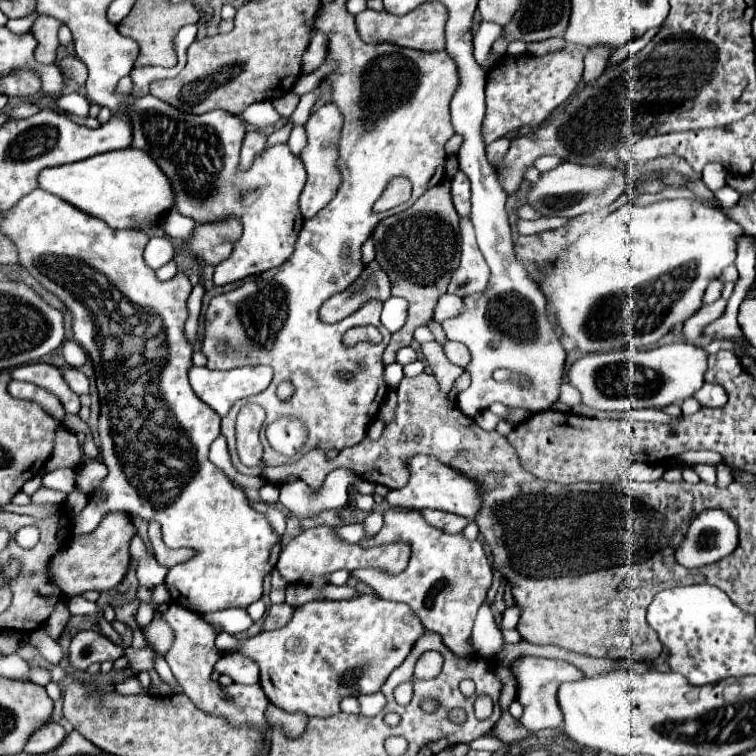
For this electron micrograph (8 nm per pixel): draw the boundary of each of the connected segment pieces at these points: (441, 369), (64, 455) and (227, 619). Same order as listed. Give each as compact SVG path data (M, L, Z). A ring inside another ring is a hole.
M426 342L422 344L422 354L426 356L430 368L432 368L432 374L440 386L440 392L444 396L448 396L450 388L454 386L456 378L464 372L460 366L454 366L452 362L448 362L442 346L438 346L436 342Z
M60 428L58 436L56 436L56 446L45 464L46 470L53 471L60 466L78 468L80 462L82 462L82 448L80 448L76 436L70 430Z
M228 608L228 610L220 610L202 618L208 620L210 624L220 624L228 634L240 634L254 624L244 608Z

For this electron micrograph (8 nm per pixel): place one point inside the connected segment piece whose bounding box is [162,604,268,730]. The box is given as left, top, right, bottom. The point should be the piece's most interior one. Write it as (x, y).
(192, 656)

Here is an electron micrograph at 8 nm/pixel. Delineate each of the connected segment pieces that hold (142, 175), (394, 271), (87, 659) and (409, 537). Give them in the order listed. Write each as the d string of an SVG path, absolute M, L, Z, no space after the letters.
M132 148L106 152L74 164L46 168L38 174L38 188L62 198L64 202L68 200L68 204L78 206L86 214L98 216L110 228L118 230L146 230L157 226L163 214L166 214L174 204L172 186L168 178L144 150Z
M444 180L426 190L424 196L416 200L412 208L408 208L398 216L382 220L372 232L376 240L376 260L390 276L392 296L402 296L410 304L406 324L396 334L392 334L392 340L384 352L384 364L396 362L396 352L404 346L410 346L414 330L418 326L426 326L432 320L438 296L446 292L450 276L460 262L462 238L458 230L458 220L460 216L456 214L450 196L450 182Z
M82 630L70 642L68 662L74 670L84 672L94 662L98 662L98 664L102 664L106 660L114 662L120 656L124 656L124 650L120 646L112 644L106 636L94 632L94 630Z
M388 510L380 530L384 542L404 540L412 546L408 568L400 574L384 574L384 570L354 570L352 576L366 582L384 600L408 604L428 630L442 636L444 644L462 658L474 656L470 634L476 612L492 586L492 568L478 540L470 542L464 534L446 534L430 526L420 510Z

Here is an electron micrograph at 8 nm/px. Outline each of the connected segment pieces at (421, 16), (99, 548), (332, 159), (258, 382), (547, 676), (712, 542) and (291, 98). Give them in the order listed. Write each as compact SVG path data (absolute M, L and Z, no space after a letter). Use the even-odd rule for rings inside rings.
M426 2L424 6L418 6L416 10L396 16L390 12L374 12L374 10L364 10L356 16L356 30L360 38L368 44L378 44L378 42L390 42L402 48L416 48L420 52L438 52L444 50L444 24L446 24L446 8L440 2Z
M106 514L104 522L100 522L100 526L92 534L76 536L64 550L60 550L60 554L56 554L56 558L52 558L52 562L48 564L48 574L52 574L52 582L56 582L56 586L60 586L60 592L68 598L78 596L86 590L102 592L114 588L128 570L128 542L134 534L136 528L126 514Z
M324 104L310 114L304 128L306 128L308 144L300 152L300 160L308 172L308 180L306 180L306 186L300 196L300 212L304 218L312 218L320 208L324 208L328 204L328 200L332 200L332 196L336 194L336 188L340 184L340 174L336 170L336 158L338 158L338 134L342 128L342 114L338 112L336 106Z
M192 366L188 370L188 378L190 378L190 386L192 386L194 394L204 404L208 404L216 414L226 416L236 400L254 396L270 384L272 368L270 366L244 366L244 368L232 368L226 372L220 372L220 370L208 370L208 368L200 368L200 366Z
M518 656L510 662L510 672L518 680L518 700L524 706L520 723L530 732L536 733L542 728L560 728L560 708L556 700L558 686L568 680L582 678L582 672L566 660L550 660L538 656Z
M706 510L692 520L682 546L676 550L676 560L686 568L712 564L736 546L738 528L732 518L722 510Z
M288 92L288 94L284 94L282 98L276 98L272 104L274 104L274 108L276 108L276 112L282 116L282 118L290 118L290 114L296 110L296 106L298 106L298 96L296 94L292 94L292 92Z

